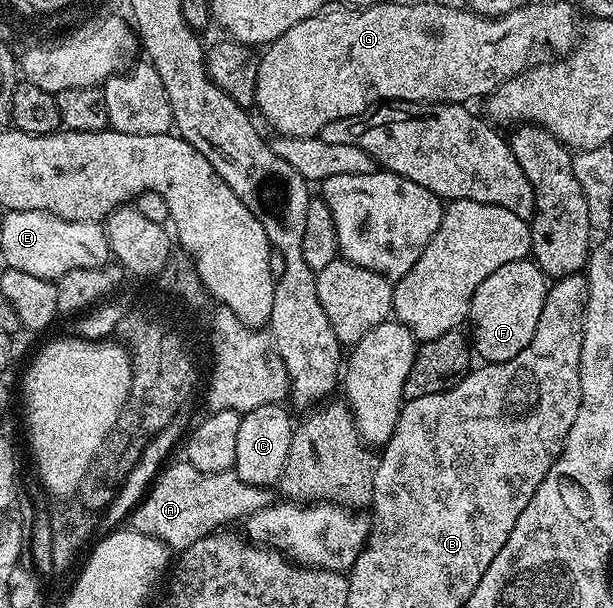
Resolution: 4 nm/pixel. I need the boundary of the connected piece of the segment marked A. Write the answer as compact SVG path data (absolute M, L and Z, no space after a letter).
M180 461L171 467L165 466L156 476L155 482L148 488L147 494L130 516L130 527L138 533L148 534L152 538L167 544L172 549L189 547L194 541L213 534L217 529L222 529L226 523L232 523L235 519L247 521L254 513L272 506L274 502L272 487L255 487L246 485L242 477L236 475L235 470L223 471L222 473L202 473L194 469L186 461Z

